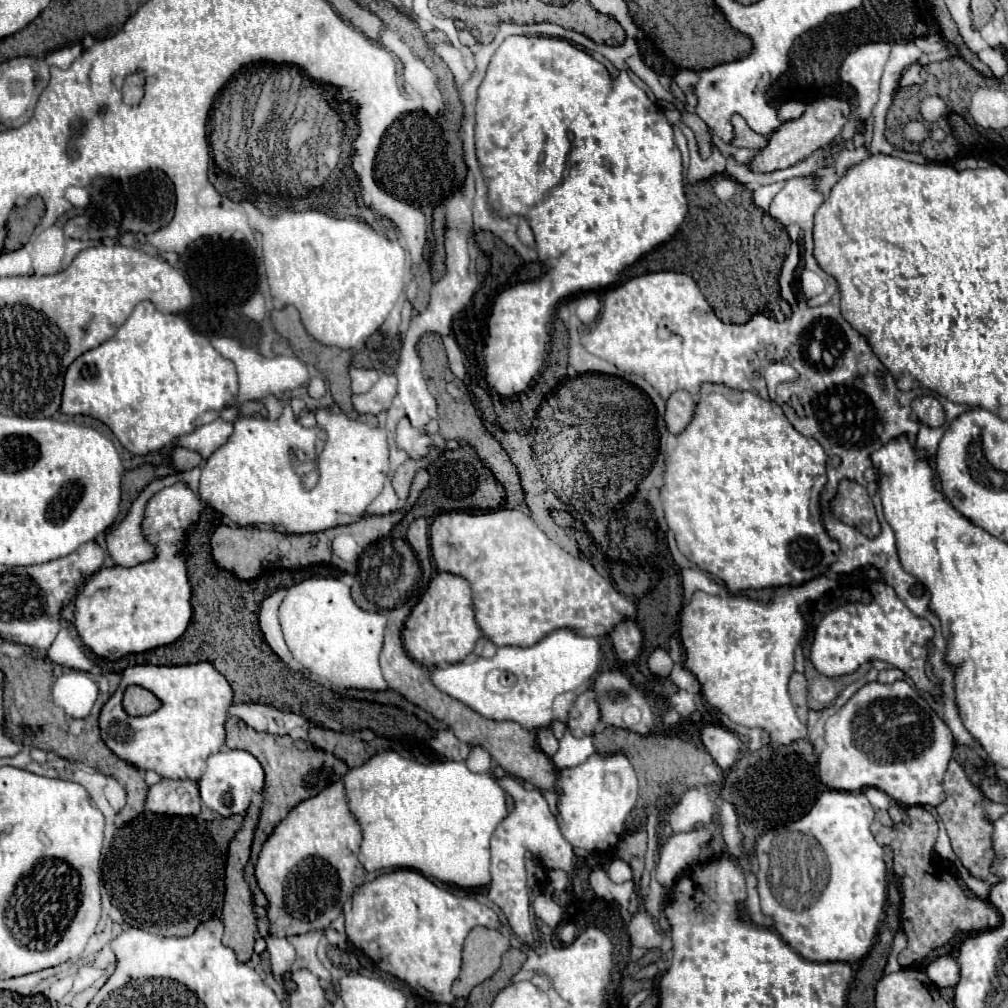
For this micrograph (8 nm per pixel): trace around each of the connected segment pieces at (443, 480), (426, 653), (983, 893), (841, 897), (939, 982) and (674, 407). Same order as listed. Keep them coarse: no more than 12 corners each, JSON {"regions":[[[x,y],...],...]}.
{"regions":[[[471,445],[441,451],[415,517],[495,511],[503,485]],[[439,571],[405,621],[425,667],[459,663],[481,629],[471,585]],[[967,871],[963,881],[979,899],[989,899],[991,887],[971,879]],[[825,791],[797,821],[831,863],[819,903],[761,909],[807,961],[853,963],[887,897],[865,793]],[[939,955],[927,967],[927,977],[937,987],[959,983],[955,955]],[[687,391],[667,399],[667,429],[683,433],[695,413],[695,399]]]}

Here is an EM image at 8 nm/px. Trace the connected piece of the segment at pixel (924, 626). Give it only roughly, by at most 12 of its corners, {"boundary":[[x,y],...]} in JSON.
{"boundary":[[867,571],[873,601],[847,603],[815,629],[827,677],[881,659],[939,701],[925,675],[931,623]]}

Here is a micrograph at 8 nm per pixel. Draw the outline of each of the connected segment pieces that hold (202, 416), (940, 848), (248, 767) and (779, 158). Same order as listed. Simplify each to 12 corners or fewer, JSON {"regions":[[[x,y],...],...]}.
{"regions":[[[143,301],[61,411],[147,455],[235,401],[235,365]],[[931,811],[939,825],[935,851],[957,865],[957,857],[949,845],[949,837],[937,811]],[[247,751],[215,753],[199,779],[203,803],[223,817],[245,813],[263,791]],[[837,97],[785,121],[747,165],[773,173],[829,145],[849,119]]]}

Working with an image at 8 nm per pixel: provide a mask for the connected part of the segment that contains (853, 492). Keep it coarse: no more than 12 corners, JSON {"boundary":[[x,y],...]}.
{"boundary":[[841,481],[833,513],[875,539],[881,533],[863,485]]}

